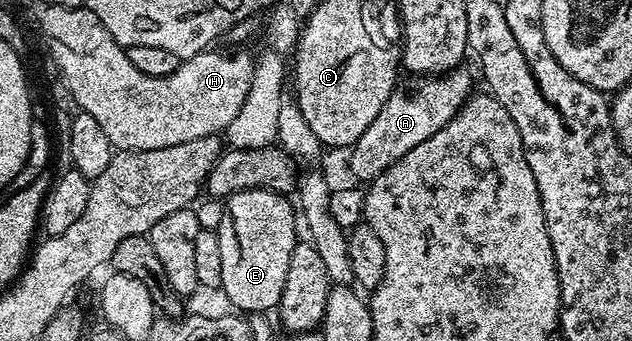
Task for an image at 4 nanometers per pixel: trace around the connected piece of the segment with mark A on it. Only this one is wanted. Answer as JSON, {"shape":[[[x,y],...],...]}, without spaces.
{"shape":[[[466,67],[449,69],[441,75],[430,75],[415,93],[405,97],[402,91],[395,92],[394,96],[380,107],[380,115],[372,119],[372,123],[356,139],[356,143],[349,150],[350,169],[363,183],[369,183],[375,177],[379,177],[392,163],[404,159],[412,147],[424,143],[424,139],[432,139],[440,127],[447,125],[458,114],[458,108],[466,103],[466,100],[475,92],[476,86],[470,78]]]}

